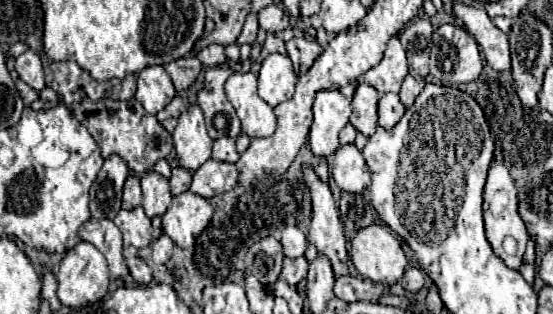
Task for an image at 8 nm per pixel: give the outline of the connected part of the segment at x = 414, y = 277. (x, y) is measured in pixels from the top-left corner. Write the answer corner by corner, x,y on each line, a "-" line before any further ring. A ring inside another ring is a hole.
407,268
405,274
403,274
403,278
401,278
401,286
407,292
411,292
411,294
415,294
417,290
421,290
423,282
425,282
425,278
423,278
423,272
419,268

